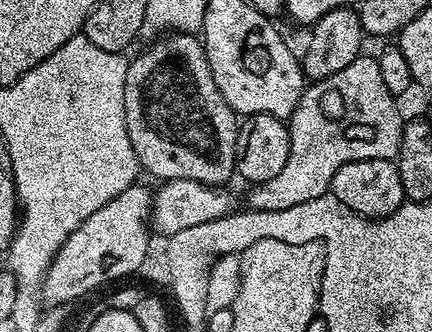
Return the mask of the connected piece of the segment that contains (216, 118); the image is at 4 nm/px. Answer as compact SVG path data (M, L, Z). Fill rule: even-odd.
M172 32L148 44L151 45L136 60L128 63L125 74L125 126L129 130L129 142L133 142L133 154L139 159L139 168L156 176L159 182L192 180L212 186L226 185L226 180L236 175L235 143L240 121L225 98L221 98L217 82L213 82L200 37Z

